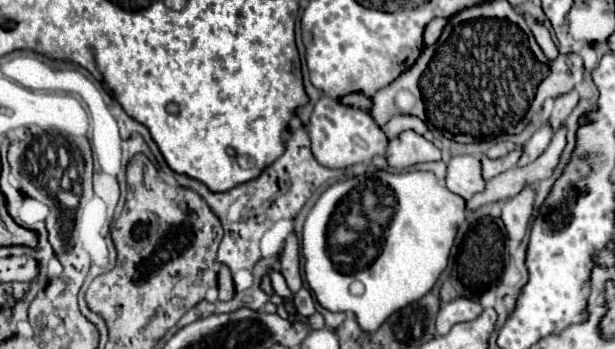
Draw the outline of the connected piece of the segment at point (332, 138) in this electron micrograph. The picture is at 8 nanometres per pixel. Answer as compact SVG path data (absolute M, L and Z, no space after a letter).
M321 96L311 114L309 138L315 160L325 168L347 168L353 164L367 164L373 156L383 156L387 148L385 132L375 124L375 120L367 112L345 106L329 96Z

